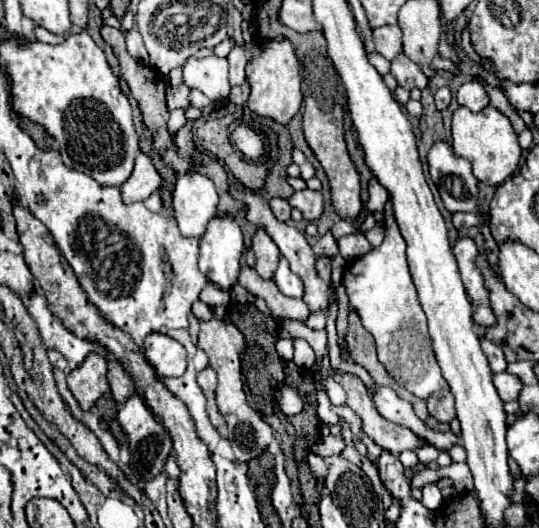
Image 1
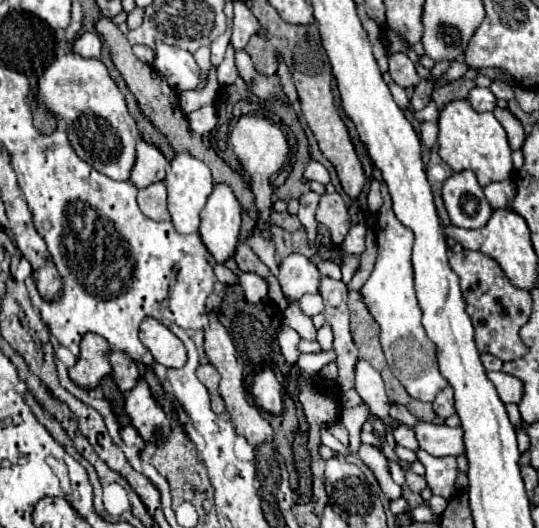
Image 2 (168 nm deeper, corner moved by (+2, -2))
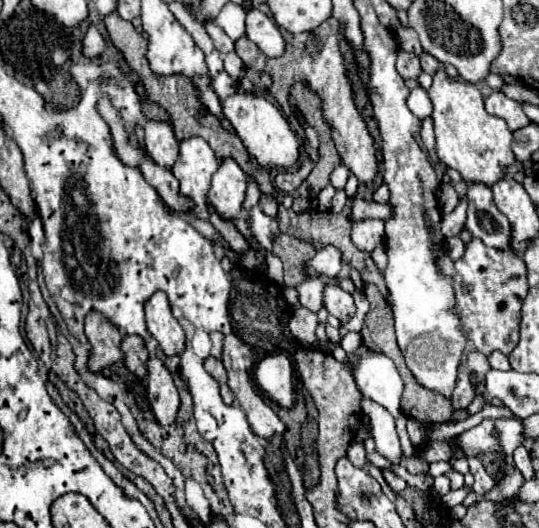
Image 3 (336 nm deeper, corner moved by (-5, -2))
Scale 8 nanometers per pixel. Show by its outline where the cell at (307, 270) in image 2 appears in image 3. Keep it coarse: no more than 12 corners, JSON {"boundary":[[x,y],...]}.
{"boundary":[[325,246],[305,262],[313,278],[335,276],[343,268],[341,252]]}

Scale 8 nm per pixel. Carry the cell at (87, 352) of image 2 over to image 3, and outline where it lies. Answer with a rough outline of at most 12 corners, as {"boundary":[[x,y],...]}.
{"boundary":[[89,312],[85,336],[89,370],[101,372],[123,358],[121,332]]}

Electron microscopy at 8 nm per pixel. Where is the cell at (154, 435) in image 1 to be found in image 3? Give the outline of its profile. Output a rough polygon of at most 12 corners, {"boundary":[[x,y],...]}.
{"boundary":[[159,358],[147,362],[147,400],[161,426],[177,418],[179,394]]}

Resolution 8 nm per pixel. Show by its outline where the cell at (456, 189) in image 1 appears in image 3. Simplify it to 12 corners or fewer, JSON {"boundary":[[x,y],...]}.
{"boundary":[[467,184],[465,230],[509,250],[511,224],[491,188]]}

